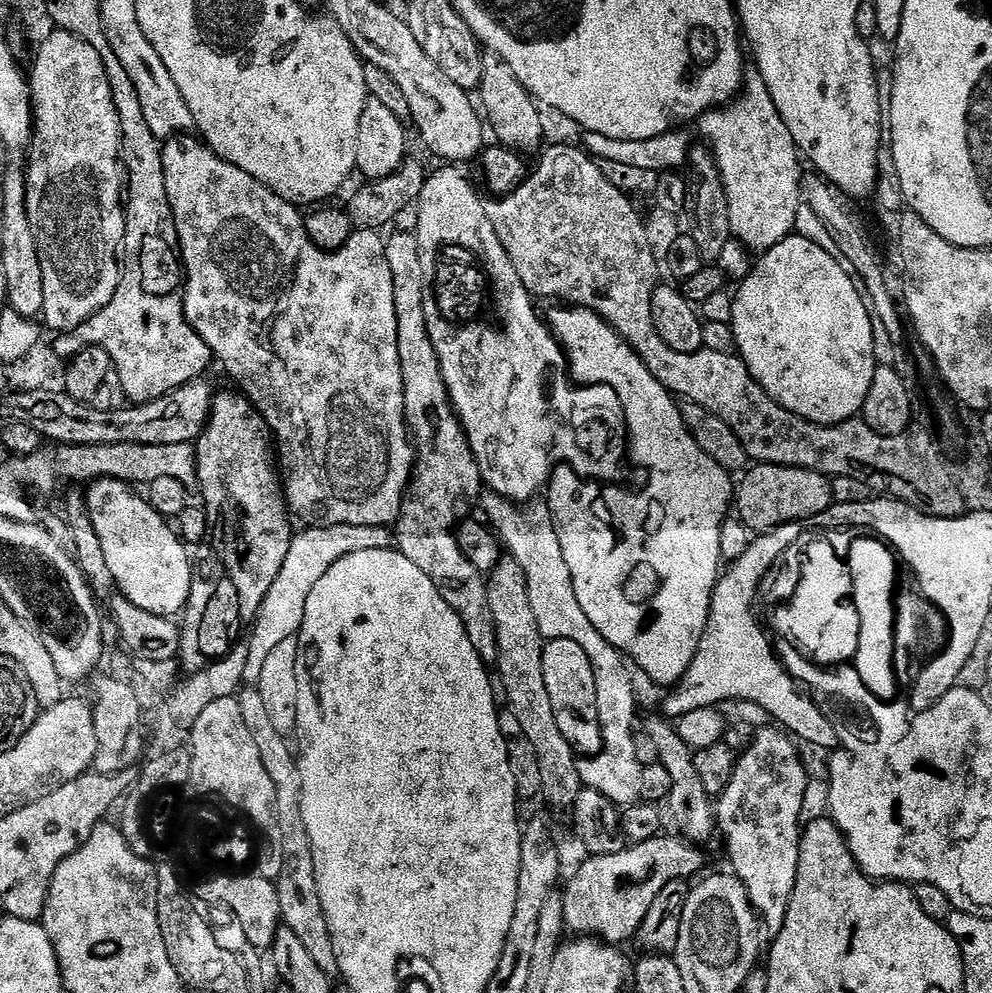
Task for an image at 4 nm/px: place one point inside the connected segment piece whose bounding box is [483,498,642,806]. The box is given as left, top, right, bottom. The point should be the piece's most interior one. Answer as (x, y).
(532, 536)

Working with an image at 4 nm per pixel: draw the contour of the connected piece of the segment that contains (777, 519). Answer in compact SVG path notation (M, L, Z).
M757 463L755 467L747 473L748 481L741 492L739 489L738 496L748 503L744 516L750 527L760 528L756 530L779 528L791 520L803 522L809 516L816 516L831 508L834 503L832 485L819 472L807 468L783 468L777 464Z

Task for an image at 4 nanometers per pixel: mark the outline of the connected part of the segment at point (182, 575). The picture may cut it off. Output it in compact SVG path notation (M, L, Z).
M105 478L97 480L87 489L87 502L93 526L101 539L106 563L116 579L119 593L134 606L146 610L150 614L158 614L169 618L176 618L188 607L188 599L192 593L192 560L188 557L189 545L178 535L177 529L172 528L167 519L160 515L158 509L153 508L139 491L133 490L125 481Z

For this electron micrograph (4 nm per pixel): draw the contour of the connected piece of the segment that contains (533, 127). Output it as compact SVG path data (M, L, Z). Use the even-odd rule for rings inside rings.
M500 55L484 56L484 70L480 79L478 100L486 113L486 120L491 131L492 128L496 131L496 136L500 139L497 141L503 147L525 150L524 148L536 148L543 142L544 120L540 117L541 105L536 97L526 90L526 86L520 81L518 74Z

